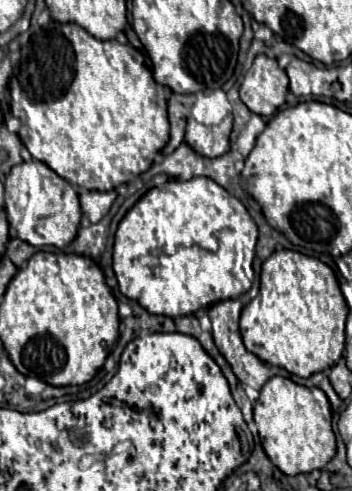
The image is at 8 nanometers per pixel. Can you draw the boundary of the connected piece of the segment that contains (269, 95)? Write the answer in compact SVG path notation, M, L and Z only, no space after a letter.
M259 54L239 88L243 104L259 116L273 116L285 102L289 78L275 58Z

